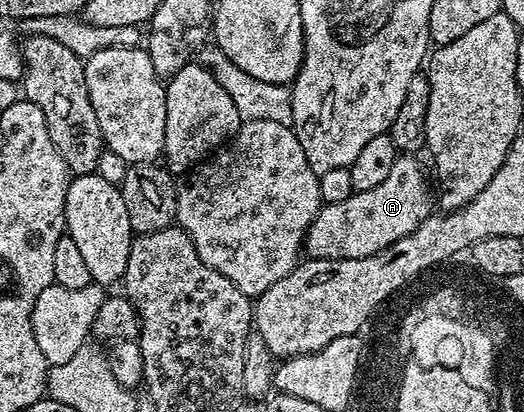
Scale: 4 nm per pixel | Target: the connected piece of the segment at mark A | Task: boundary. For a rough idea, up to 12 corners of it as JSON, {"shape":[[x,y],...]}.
{"shape":[[412,155],[375,189],[323,204],[309,258],[379,255],[428,219],[434,195]]}

